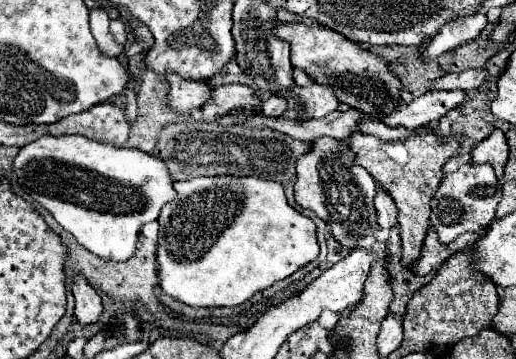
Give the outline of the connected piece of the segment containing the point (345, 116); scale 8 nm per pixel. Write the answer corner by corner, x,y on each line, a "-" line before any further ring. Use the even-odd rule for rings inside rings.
349,109
349,111
333,111
331,115
327,115
327,119
311,119
311,123
291,123
291,121
283,121
283,119
265,119
265,117
251,117
247,121
243,121
243,125
251,125
251,127
271,127
277,129
279,133
291,135
293,139
301,139
301,141
309,141
313,143
319,137
333,137
333,139
347,139
351,137
351,133
359,131
357,121
363,117
361,111

